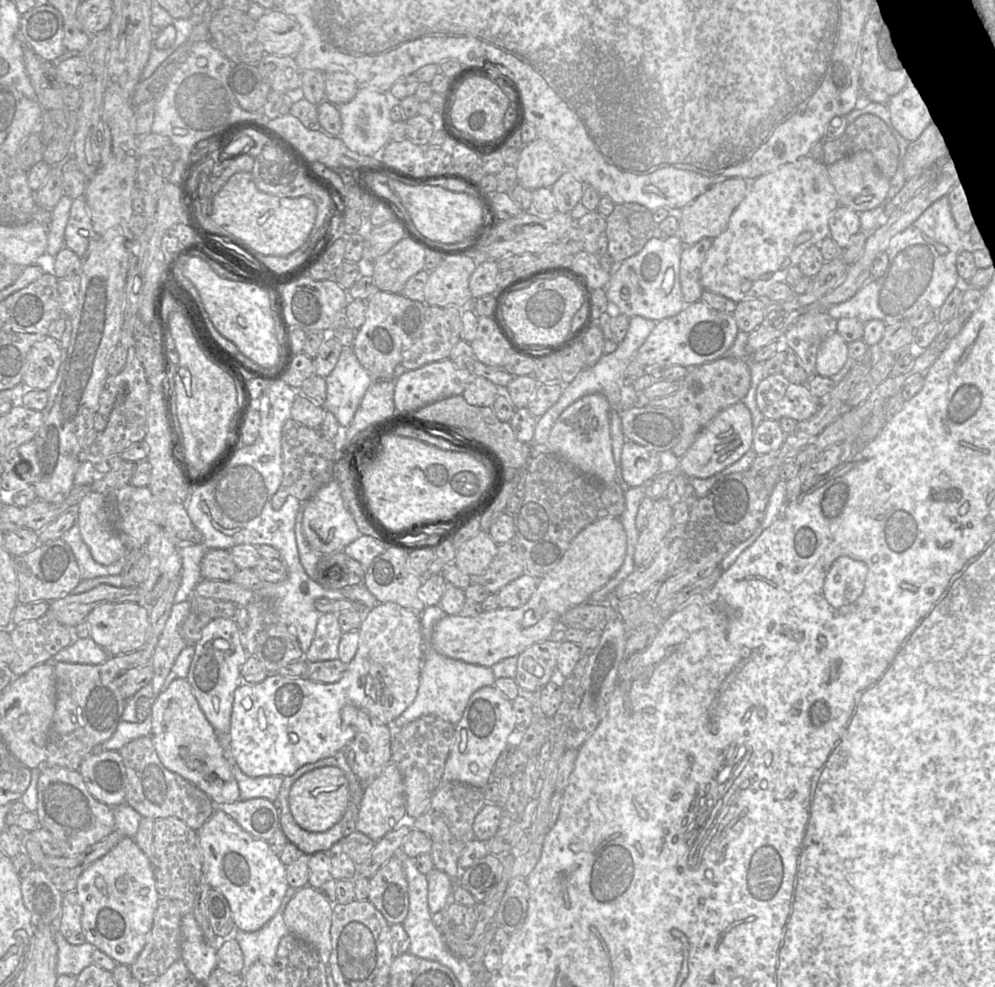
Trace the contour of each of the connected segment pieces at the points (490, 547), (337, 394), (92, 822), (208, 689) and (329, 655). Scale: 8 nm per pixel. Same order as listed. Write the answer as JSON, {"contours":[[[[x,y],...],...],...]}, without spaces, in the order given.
{"contours":[[[[480,530],[456,550],[453,563],[469,576],[481,575],[495,558],[498,545],[487,531]]],[[[343,347],[332,372],[325,378],[324,409],[331,412],[339,425],[348,426],[371,383],[372,377],[358,361],[352,347]]],[[[44,765],[40,769],[37,790],[39,826],[57,839],[64,857],[79,855],[115,830],[113,808],[93,797],[79,770]]],[[[216,618],[203,628],[201,638],[194,646],[195,653],[187,680],[216,733],[229,733],[234,693],[243,683],[240,670],[247,660],[240,639],[240,629],[231,618]]],[[[322,614],[318,620],[315,636],[310,649],[304,654],[308,663],[339,659],[339,643],[342,637],[337,615]]]]}

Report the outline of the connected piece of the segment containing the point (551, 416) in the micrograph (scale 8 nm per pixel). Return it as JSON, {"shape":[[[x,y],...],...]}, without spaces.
{"shape":[[[633,316],[629,318],[628,331],[625,338],[618,344],[617,349],[613,353],[603,354],[595,365],[585,367],[569,384],[563,386],[558,401],[536,421],[533,442],[531,444],[534,451],[546,448],[551,428],[560,414],[568,406],[585,395],[594,393],[604,395],[610,404],[610,408],[617,412],[623,412],[638,402],[638,392],[635,391],[632,385],[625,385],[623,383],[623,373],[628,363],[635,357],[640,346],[646,341],[647,337],[656,326],[656,323],[657,322],[654,322],[653,320],[641,316]]]}

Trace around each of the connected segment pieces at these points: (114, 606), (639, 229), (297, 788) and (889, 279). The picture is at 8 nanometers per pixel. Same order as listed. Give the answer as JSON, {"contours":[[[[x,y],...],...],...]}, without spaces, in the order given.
{"contours":[[[[133,602],[105,603],[93,609],[86,618],[90,637],[110,656],[128,654],[142,648],[149,627],[149,608]]],[[[638,203],[615,204],[612,213],[606,217],[607,253],[616,263],[623,262],[644,248],[646,243],[654,237],[655,227],[652,212],[645,206]]],[[[325,766],[305,773],[290,789],[289,806],[294,820],[309,832],[324,832],[338,823],[348,805],[349,783],[336,766]]],[[[943,196],[928,207],[908,228],[891,239],[886,249],[888,267],[884,275],[879,278],[871,278],[850,299],[828,308],[827,313],[835,320],[842,317],[853,317],[866,323],[877,319],[888,325],[908,320],[918,310],[927,307],[939,310],[953,289],[962,285],[956,263],[958,255],[965,248],[966,236],[956,226],[948,197]]]]}

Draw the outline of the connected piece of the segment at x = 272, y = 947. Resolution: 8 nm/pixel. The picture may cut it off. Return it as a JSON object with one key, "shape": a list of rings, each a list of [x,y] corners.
{"shape":[[[291,886],[287,888],[278,911],[259,930],[253,932],[237,930],[235,939],[241,947],[245,969],[257,961],[274,966],[280,940],[289,933],[283,914],[297,890]]]}

